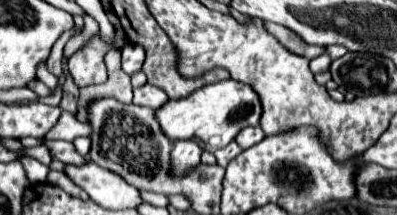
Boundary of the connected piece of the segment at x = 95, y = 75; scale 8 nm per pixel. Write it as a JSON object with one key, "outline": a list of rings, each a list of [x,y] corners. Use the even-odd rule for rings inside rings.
{"outline":[[[122,29],[115,30],[115,41],[111,45],[103,43],[103,39],[97,35],[83,51],[79,51],[77,55],[73,55],[69,59],[67,67],[69,67],[69,75],[73,77],[73,83],[77,87],[105,83],[107,81],[107,69],[103,63],[103,55],[109,49],[122,48],[128,42],[129,40]]]}

